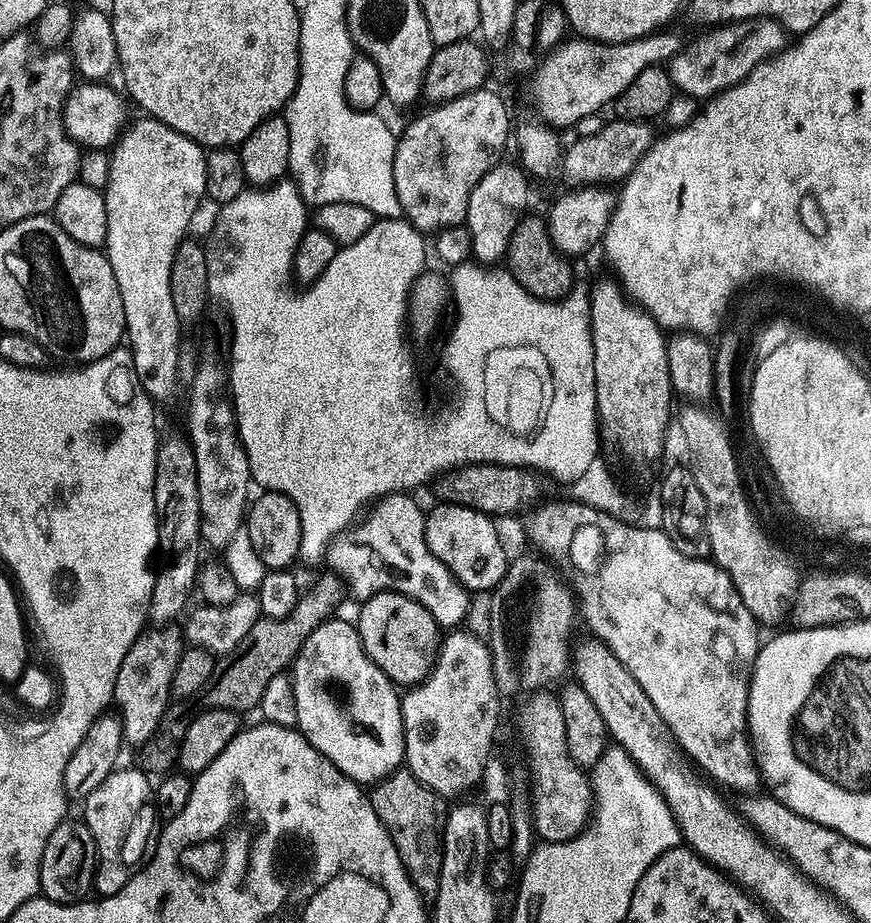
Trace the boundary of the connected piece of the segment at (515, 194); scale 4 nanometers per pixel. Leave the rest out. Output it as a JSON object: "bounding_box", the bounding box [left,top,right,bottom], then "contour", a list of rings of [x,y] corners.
{"bounding_box":[466,162,529,266],"contour":[[[507,162],[495,164],[480,179],[478,186],[474,186],[470,194],[466,227],[471,248],[470,256],[477,265],[496,266],[507,257],[510,234],[514,234],[514,226],[518,226],[520,219],[529,211],[529,177],[521,167],[513,164],[507,164]]]}

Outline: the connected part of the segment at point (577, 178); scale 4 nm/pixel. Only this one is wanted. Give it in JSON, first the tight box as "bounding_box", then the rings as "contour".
{"bounding_box":[562,119,654,186],"contour":[[[609,119],[598,134],[578,136],[577,142],[562,152],[562,172],[576,186],[604,186],[610,180],[623,181],[638,166],[654,139],[652,124],[643,120]]]}

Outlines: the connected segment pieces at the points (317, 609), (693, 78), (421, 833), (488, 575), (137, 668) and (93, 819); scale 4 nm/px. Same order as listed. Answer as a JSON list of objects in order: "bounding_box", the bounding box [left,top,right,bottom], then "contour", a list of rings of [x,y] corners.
[{"bounding_box":[202,570,346,714],"contour":[[[331,570],[324,573],[309,586],[299,593],[297,604],[290,615],[282,618],[261,618],[250,626],[250,634],[234,646],[234,650],[223,653],[215,661],[213,673],[210,674],[207,687],[202,692],[204,708],[228,708],[237,714],[245,714],[251,710],[259,709],[262,693],[270,678],[281,675],[296,659],[300,647],[322,626],[327,620],[337,615],[336,607],[346,596],[346,581]]]},{"bounding_box":[666,18,786,98],"contour":[[[775,18],[737,20],[715,27],[694,44],[687,43],[666,69],[677,93],[697,98],[711,98],[733,88],[754,71],[763,60],[777,56],[786,47],[786,29]]]},{"bounding_box":[370,767,446,894],"contour":[[[407,767],[376,781],[370,788],[370,799],[382,826],[390,834],[402,858],[402,866],[416,889],[422,894],[435,893],[440,881],[440,850],[442,847],[442,829],[446,815],[445,801],[434,790],[430,790]]]},{"bounding_box":[424,503,510,593],"contour":[[[437,503],[433,512],[429,511],[424,517],[426,530],[426,546],[430,546],[430,554],[438,558],[454,574],[454,578],[468,589],[469,593],[487,593],[500,585],[510,563],[510,552],[504,549],[500,541],[500,532],[496,529],[497,521],[484,512],[467,508],[461,504]]]},{"bounding_box":[114,626,186,745],"contour":[[[154,626],[141,632],[130,646],[122,666],[118,666],[118,678],[114,682],[115,711],[120,721],[120,734],[125,745],[147,745],[164,723],[164,712],[170,707],[171,679],[178,669],[179,658],[186,649],[181,629],[176,626]]]},{"bounding_box":[82,767,158,896],"contour":[[[117,767],[102,782],[102,786],[90,790],[90,794],[84,797],[82,801],[82,807],[84,807],[82,823],[90,830],[96,847],[94,888],[95,891],[98,890],[97,893],[100,896],[109,896],[122,890],[122,886],[126,886],[126,882],[131,878],[132,873],[137,871],[138,865],[145,859],[146,853],[149,851],[150,841],[153,839],[154,829],[158,824],[153,781],[148,781],[136,768]]]}]

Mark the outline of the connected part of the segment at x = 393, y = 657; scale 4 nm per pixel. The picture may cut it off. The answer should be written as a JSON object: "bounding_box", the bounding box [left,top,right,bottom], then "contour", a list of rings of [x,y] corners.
{"bounding_box":[354,592,442,686],"contour":[[[379,592],[359,607],[360,617],[355,617],[354,623],[374,666],[378,666],[378,670],[382,670],[382,674],[386,674],[397,686],[411,686],[426,679],[442,639],[442,629],[430,610],[400,592]]]}

